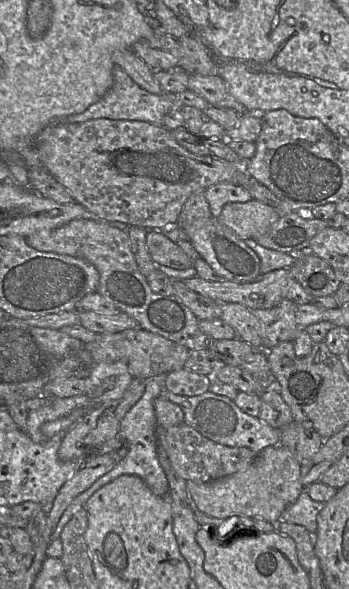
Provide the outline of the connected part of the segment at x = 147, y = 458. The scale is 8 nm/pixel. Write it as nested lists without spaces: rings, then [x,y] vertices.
[[[164,377],[146,379],[146,388],[143,396],[139,401],[126,413],[126,415],[120,420],[119,424],[119,436],[125,442],[127,447],[126,456],[107,474],[100,477],[89,489],[79,494],[74,501],[67,507],[62,514],[58,524],[56,525],[51,540],[60,538],[61,532],[65,525],[72,518],[71,515],[76,509],[77,504],[82,504],[88,501],[88,499],[103,485],[116,479],[121,475],[136,475],[140,477],[150,490],[161,497],[169,497],[170,487],[165,471],[163,470],[157,450],[157,437],[156,428],[157,420],[154,410],[154,400],[161,395],[164,395]]]

